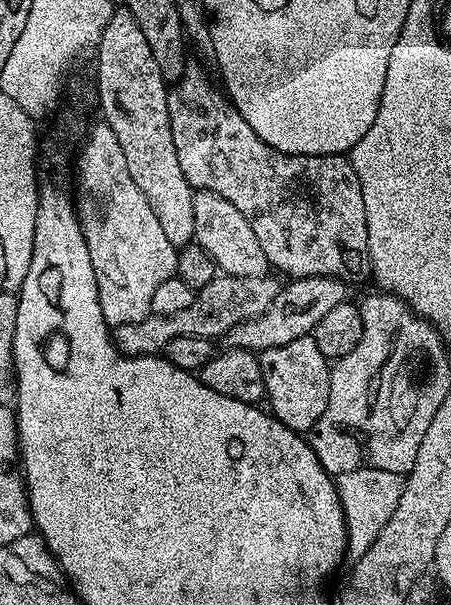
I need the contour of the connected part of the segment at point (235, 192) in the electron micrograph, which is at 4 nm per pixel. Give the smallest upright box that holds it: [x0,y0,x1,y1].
[169,66,371,282]

